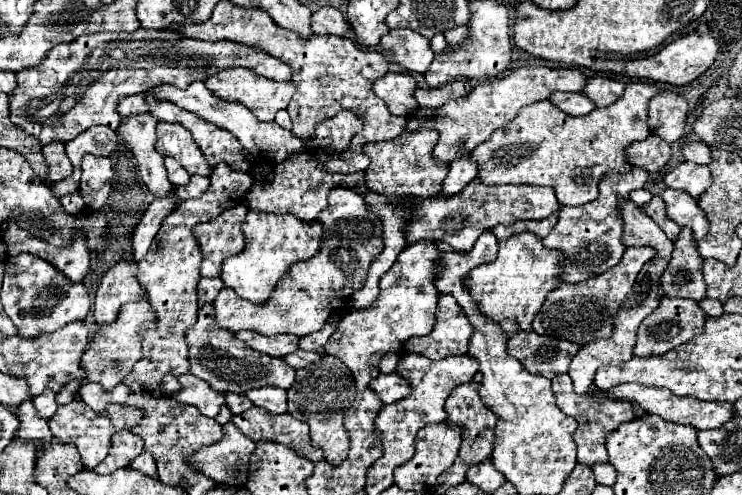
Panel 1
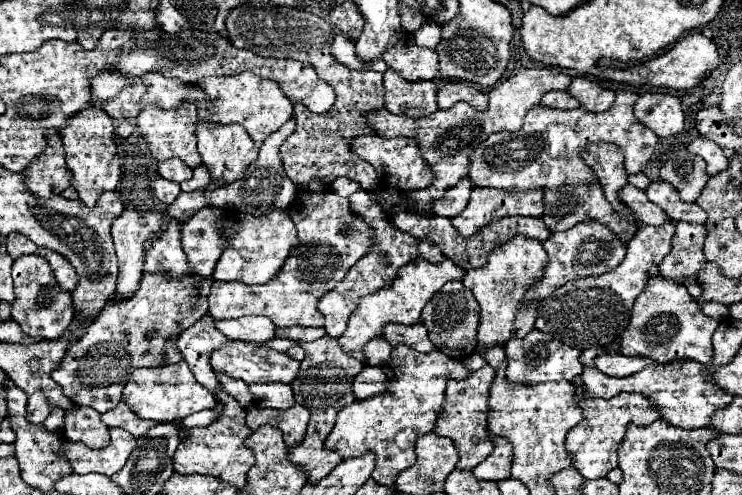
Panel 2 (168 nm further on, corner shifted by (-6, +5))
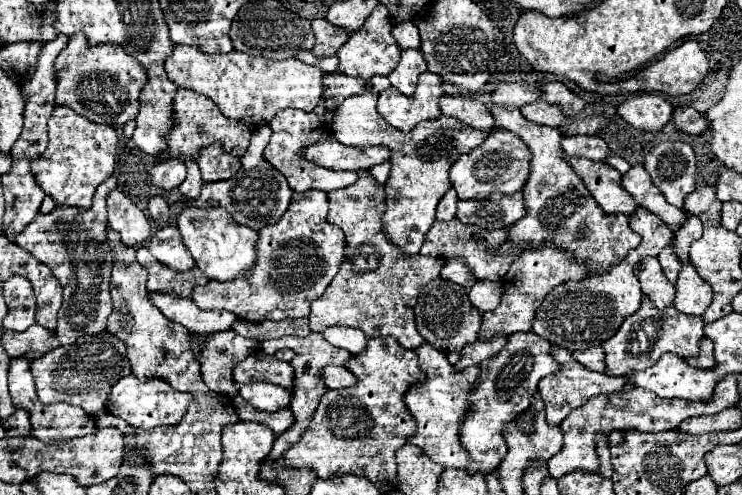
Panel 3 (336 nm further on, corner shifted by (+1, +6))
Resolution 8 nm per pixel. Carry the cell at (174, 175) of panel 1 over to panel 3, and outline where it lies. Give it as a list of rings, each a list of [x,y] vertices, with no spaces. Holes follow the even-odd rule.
[[[169,158],[169,160],[159,160],[151,168],[151,182],[163,190],[171,190],[179,186],[185,180],[185,164],[183,160]]]

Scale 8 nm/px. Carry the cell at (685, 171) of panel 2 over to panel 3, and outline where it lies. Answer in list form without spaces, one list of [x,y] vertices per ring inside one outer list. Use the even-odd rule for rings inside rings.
[[[661,142],[645,158],[651,182],[665,194],[667,202],[681,208],[683,198],[695,190],[695,152],[683,142]]]

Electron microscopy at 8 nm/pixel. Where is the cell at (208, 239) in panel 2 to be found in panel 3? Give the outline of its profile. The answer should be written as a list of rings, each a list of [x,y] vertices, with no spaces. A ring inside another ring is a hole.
[[[169,224],[169,226],[155,230],[155,234],[149,240],[149,250],[159,262],[163,262],[175,272],[195,268],[195,260],[193,256],[189,256],[189,250],[185,250],[177,224]]]

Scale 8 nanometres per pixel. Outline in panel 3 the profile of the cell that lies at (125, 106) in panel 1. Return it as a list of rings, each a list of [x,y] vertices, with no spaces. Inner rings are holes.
[[[75,34],[69,38],[65,50],[57,56],[55,62],[55,78],[57,78],[57,104],[65,104],[83,118],[89,118],[97,124],[123,126],[137,116],[137,102],[141,90],[147,84],[145,68],[127,54],[117,44],[101,44],[87,46],[83,34]]]

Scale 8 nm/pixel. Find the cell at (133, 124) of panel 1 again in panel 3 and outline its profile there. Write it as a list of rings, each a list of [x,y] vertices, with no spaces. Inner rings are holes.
[[[153,196],[149,200],[149,214],[151,214],[153,220],[157,220],[157,224],[167,224],[167,220],[169,220],[169,206],[167,206],[163,196]]]

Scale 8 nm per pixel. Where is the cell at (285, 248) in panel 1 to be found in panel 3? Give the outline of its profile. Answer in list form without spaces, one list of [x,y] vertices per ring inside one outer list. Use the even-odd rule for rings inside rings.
[[[185,208],[177,216],[177,226],[197,268],[211,280],[241,278],[257,262],[259,232],[237,224],[223,208]]]

